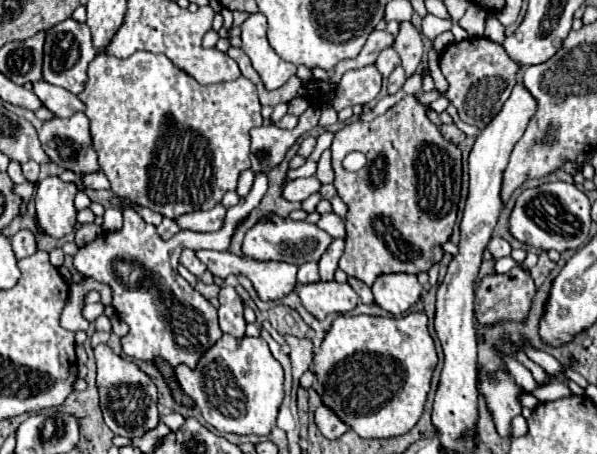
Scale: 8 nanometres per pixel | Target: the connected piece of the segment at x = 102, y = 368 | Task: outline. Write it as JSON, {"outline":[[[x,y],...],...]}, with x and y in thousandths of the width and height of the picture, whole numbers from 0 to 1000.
{"outline":[[[166,758],[156,771],[162,797],[162,855],[166,855],[166,894],[176,921],[176,934],[189,956],[226,965],[240,960],[246,947],[266,934],[263,907],[263,850],[256,837],[219,793],[196,784],[179,758]]]}

